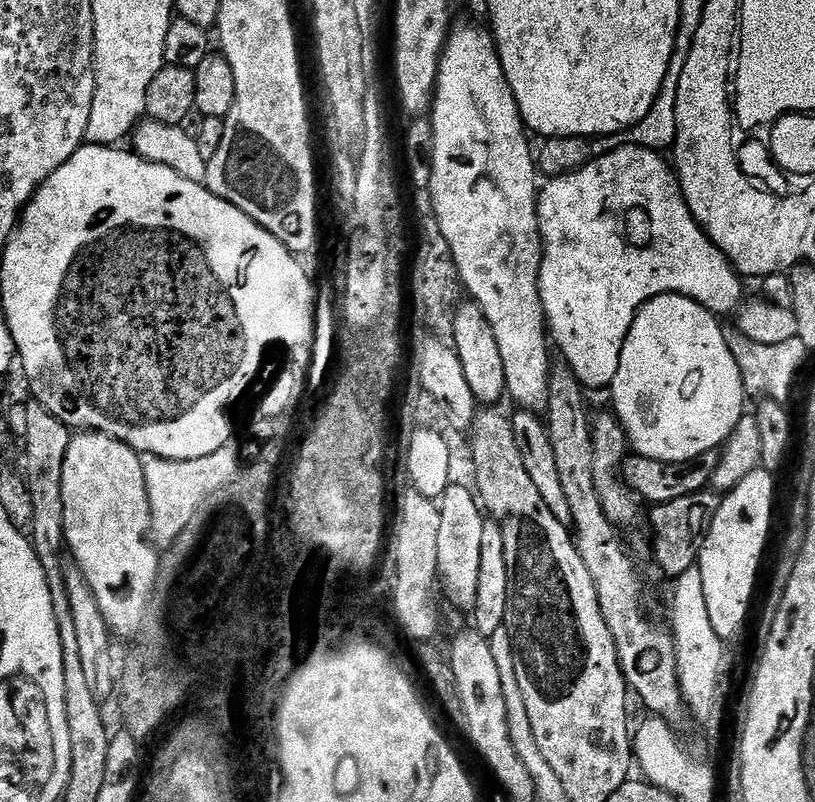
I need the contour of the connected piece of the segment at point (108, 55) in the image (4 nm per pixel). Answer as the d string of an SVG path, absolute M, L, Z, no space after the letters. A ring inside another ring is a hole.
M166 34L160 36L94 36L96 43L96 85L94 86L94 106L90 110L90 122L86 126L86 140L90 144L119 145L133 135L134 129L146 116L146 90L150 82L166 67L164 51Z

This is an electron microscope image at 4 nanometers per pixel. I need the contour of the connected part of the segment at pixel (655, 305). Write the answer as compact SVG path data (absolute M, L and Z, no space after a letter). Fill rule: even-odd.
M668 292L665 296L655 296L652 300L647 300L636 312L634 322L626 334L626 342L622 346L622 354L618 362L618 374L614 374L610 385L612 392L612 404L614 415L628 435L628 443L631 451L637 456L646 458L658 458L662 462L686 462L690 458L698 458L698 454L706 454L719 449L724 441L728 439L738 422L746 414L744 400L746 400L745 388L742 374L739 373L737 362L731 354L726 339L723 337L723 327L721 321L713 313L708 312L697 300L691 300L685 296L679 296L673 292Z

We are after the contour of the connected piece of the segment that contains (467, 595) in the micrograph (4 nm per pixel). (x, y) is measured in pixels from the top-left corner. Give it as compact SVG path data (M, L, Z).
M449 483L438 507L442 527L438 529L438 584L444 596L460 612L475 613L478 602L478 565L482 559L482 526L486 516L471 487Z

